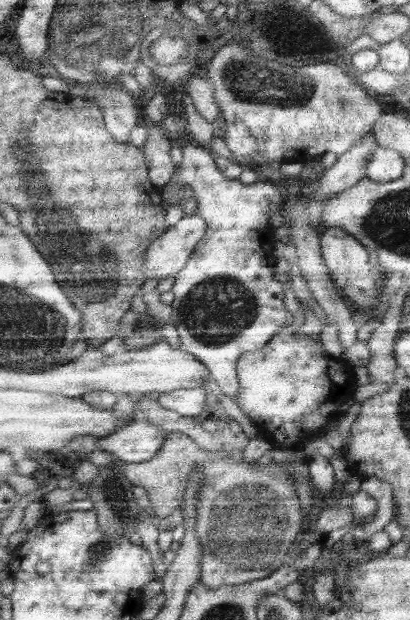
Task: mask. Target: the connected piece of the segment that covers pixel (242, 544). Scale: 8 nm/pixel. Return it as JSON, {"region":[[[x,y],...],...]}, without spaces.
{"region":[[[168,433],[162,451],[158,451],[158,455],[154,459],[144,461],[144,463],[124,465],[124,471],[126,471],[128,481],[144,487],[150,493],[152,509],[158,519],[170,517],[178,509],[182,509],[182,513],[184,513],[186,493],[188,493],[192,475],[202,471],[202,475],[206,479],[202,481],[200,495],[198,495],[196,533],[198,533],[198,539],[202,541],[202,549],[204,549],[202,583],[210,589],[216,589],[222,585],[244,585],[244,583],[256,581],[256,579],[270,577],[276,569],[282,567],[282,559],[286,557],[288,549],[292,547],[292,543],[298,543],[300,533],[304,531],[302,529],[304,517],[300,513],[300,503],[294,493],[294,485],[288,479],[288,475],[284,473],[284,469],[278,467],[276,463],[270,463],[264,467],[256,465],[256,461],[244,463],[242,451],[232,453],[232,455],[220,453],[220,451],[212,453],[212,451],[202,449],[186,433]]]}

